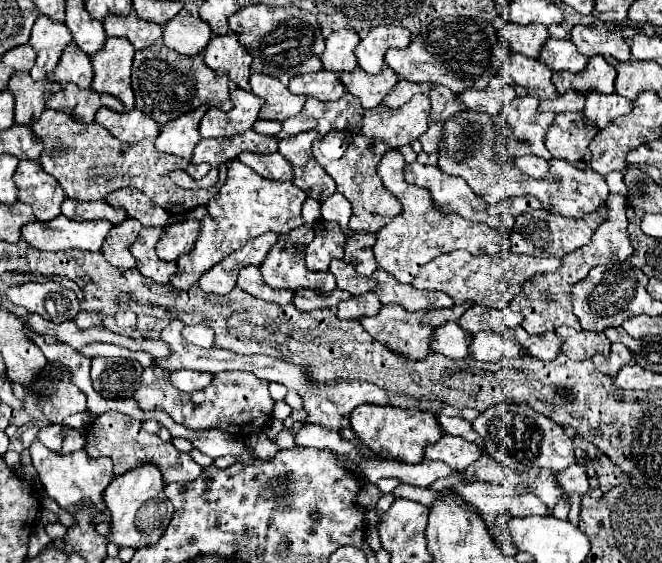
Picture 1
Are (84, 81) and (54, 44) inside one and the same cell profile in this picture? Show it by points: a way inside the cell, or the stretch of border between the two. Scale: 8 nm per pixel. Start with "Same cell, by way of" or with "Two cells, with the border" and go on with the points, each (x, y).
Two cells, with the border (46, 78), (57, 67), (65, 47), (73, 42)

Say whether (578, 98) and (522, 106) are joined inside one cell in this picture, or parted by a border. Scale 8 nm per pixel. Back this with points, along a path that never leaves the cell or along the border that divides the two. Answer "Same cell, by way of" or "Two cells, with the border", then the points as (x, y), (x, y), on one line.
Two cells, with the border (540, 100), (540, 112), (551, 112), (552, 114), (555, 114)

